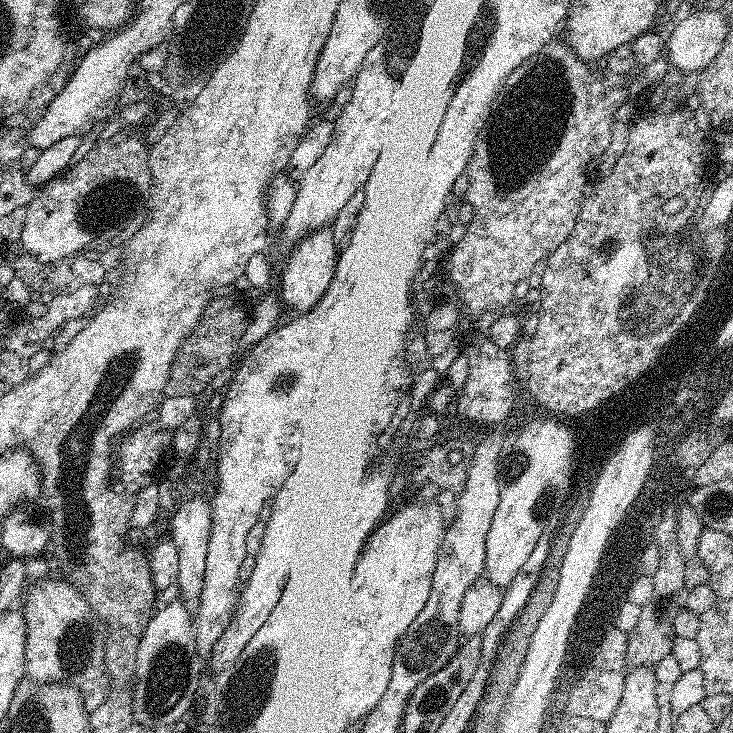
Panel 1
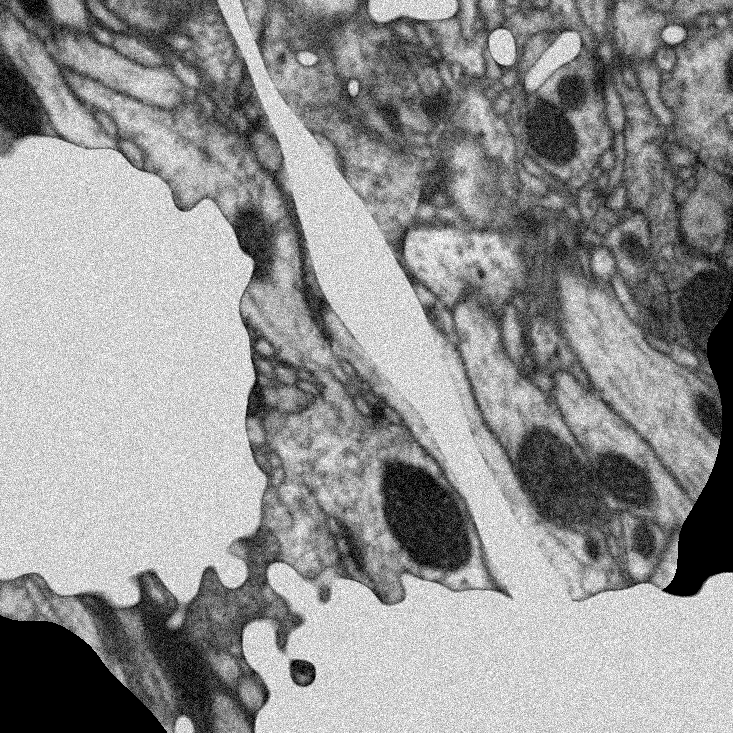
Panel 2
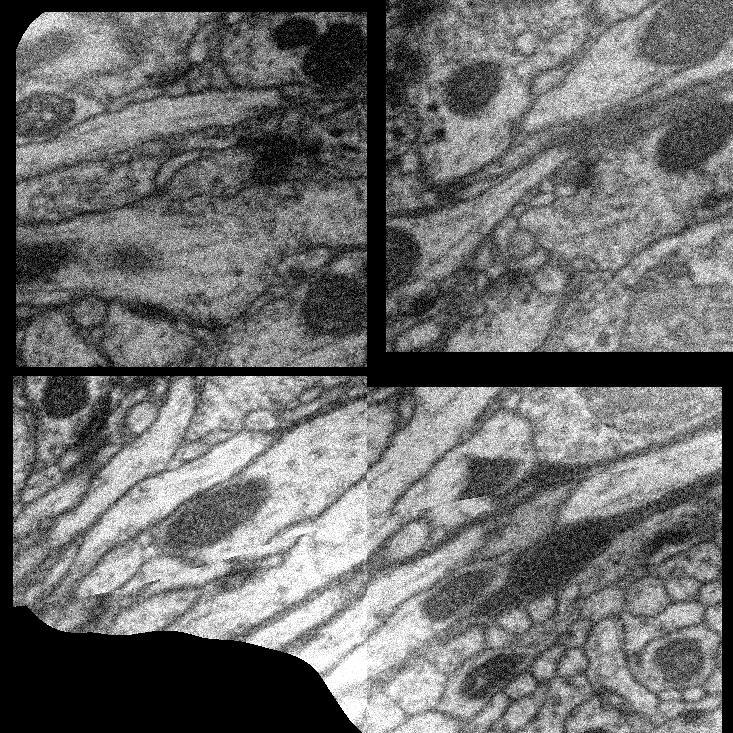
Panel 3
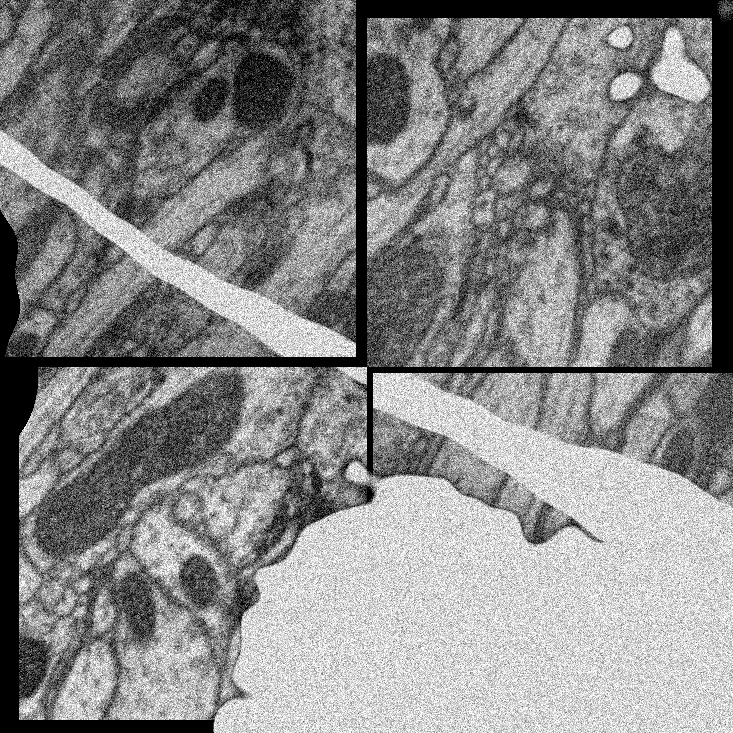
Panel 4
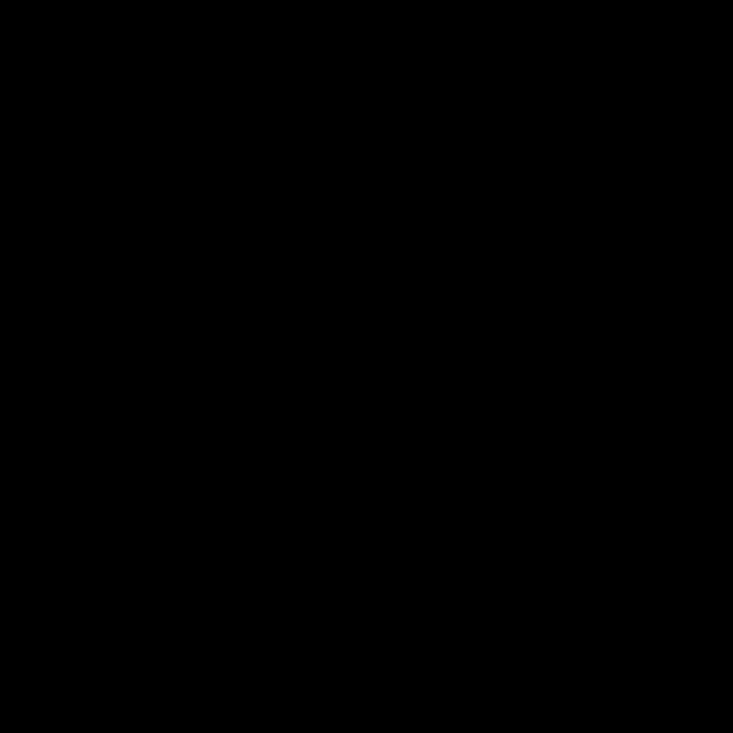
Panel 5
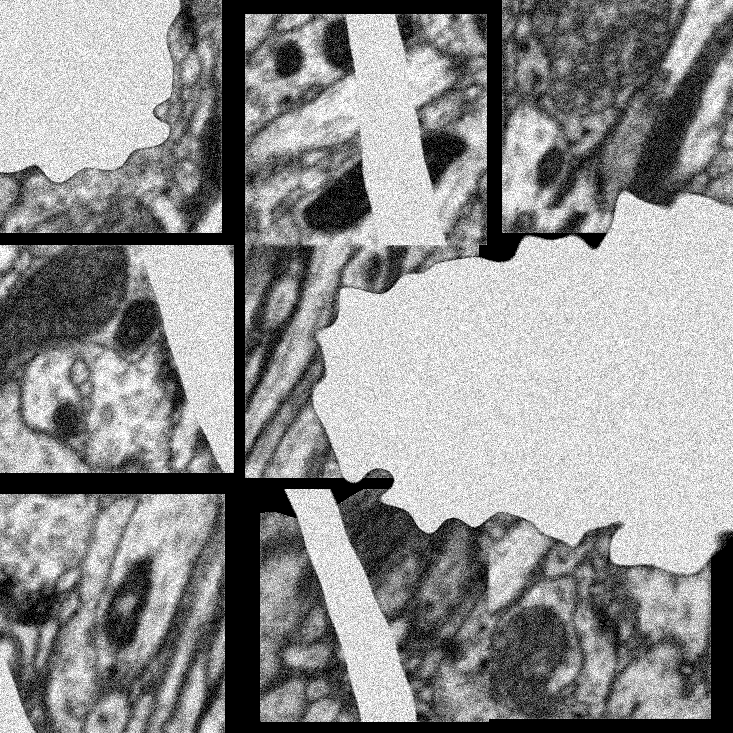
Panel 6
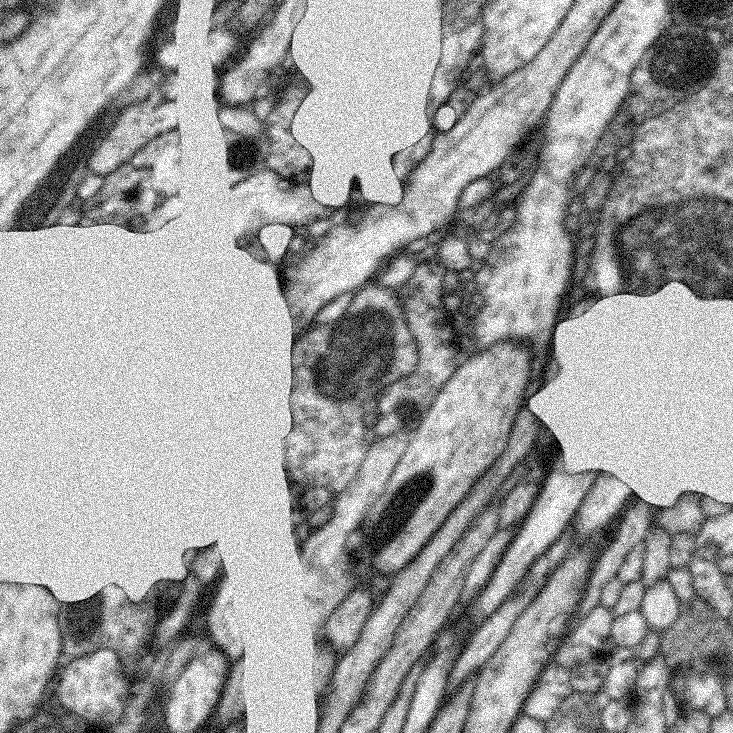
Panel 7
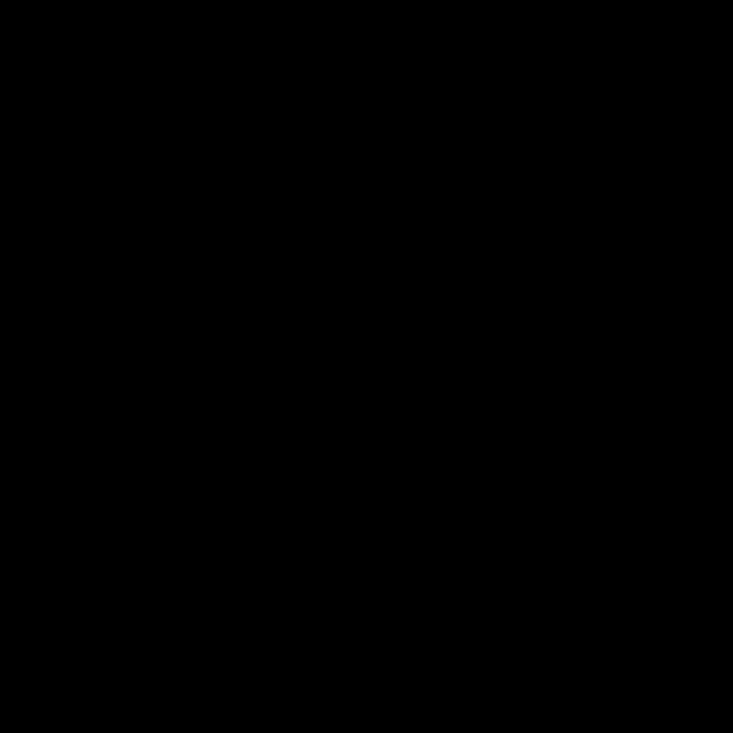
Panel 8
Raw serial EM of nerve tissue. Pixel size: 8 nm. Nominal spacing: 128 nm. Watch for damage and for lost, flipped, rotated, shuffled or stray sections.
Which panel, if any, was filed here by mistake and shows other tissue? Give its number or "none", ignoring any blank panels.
none

